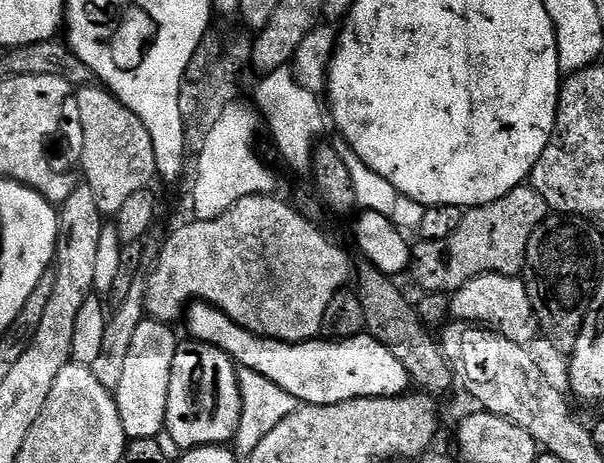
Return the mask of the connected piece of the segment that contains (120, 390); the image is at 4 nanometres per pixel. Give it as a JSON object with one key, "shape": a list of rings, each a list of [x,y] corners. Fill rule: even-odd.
{"shape":[[[147,318],[139,322],[127,362],[123,369],[123,379],[115,390],[115,399],[123,430],[130,441],[160,437],[165,432],[167,414],[167,394],[171,386],[171,366],[175,362],[179,337],[170,325]]]}

